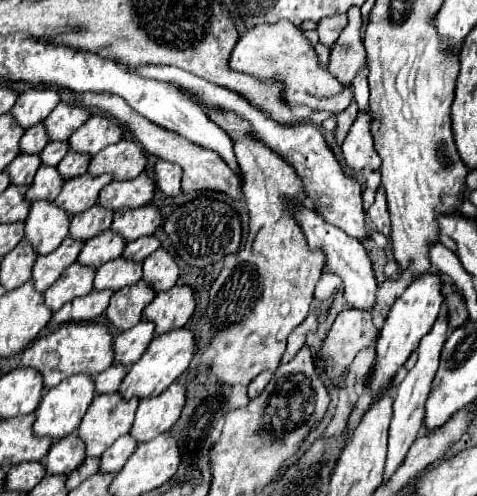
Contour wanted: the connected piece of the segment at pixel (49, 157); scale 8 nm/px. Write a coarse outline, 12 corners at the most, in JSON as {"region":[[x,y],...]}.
{"region":[[49,142],[39,156],[57,166],[67,154],[67,142]]}

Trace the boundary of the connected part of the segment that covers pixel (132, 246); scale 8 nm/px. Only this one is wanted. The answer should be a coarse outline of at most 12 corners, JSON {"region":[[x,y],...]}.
{"region":[[155,236],[129,242],[123,258],[141,262],[161,246]]}

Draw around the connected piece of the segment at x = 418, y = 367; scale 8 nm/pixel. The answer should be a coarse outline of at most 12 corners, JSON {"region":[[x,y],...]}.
{"region":[[441,314],[397,386],[383,480],[423,428],[443,344]]}

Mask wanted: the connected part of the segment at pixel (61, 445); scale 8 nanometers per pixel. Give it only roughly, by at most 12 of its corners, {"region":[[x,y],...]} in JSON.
{"region":[[73,432],[51,446],[47,474],[73,472],[85,446]]}

